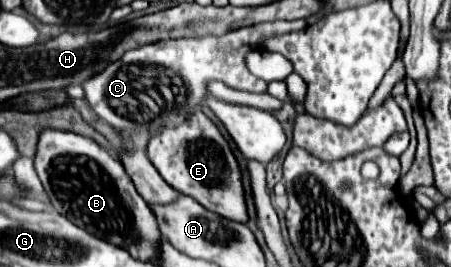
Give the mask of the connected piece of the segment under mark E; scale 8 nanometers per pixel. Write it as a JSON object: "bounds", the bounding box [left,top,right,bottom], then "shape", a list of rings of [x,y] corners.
{"bounds":[147,109,247,221],"shape":[[[195,109],[179,127],[165,127],[147,143],[147,157],[159,175],[179,193],[193,197],[205,209],[231,221],[247,221],[247,205],[243,197],[241,171],[225,137],[213,121]]]}

